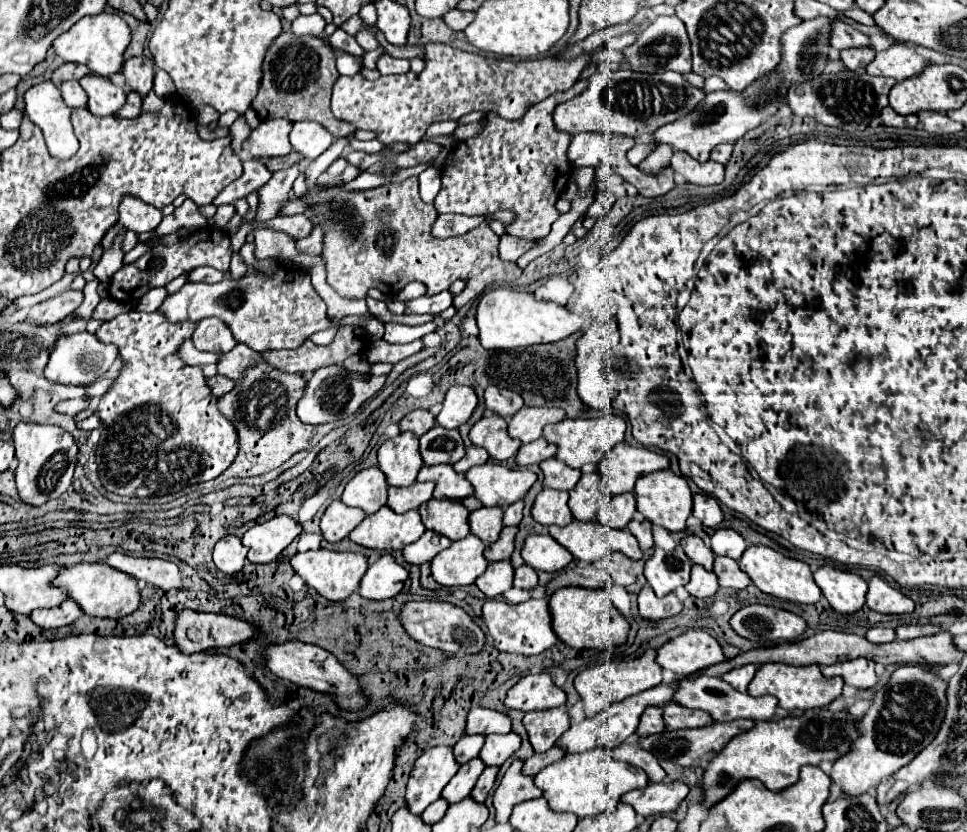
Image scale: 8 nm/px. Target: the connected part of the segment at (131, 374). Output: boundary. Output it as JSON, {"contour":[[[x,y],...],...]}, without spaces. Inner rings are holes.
{"contour":[[[129,311],[117,315],[111,321],[105,321],[97,331],[97,337],[103,343],[113,343],[119,347],[119,355],[125,361],[121,375],[115,379],[113,387],[103,395],[99,403],[99,417],[105,425],[105,433],[95,447],[95,457],[99,465],[99,477],[107,491],[127,495],[127,497],[149,497],[165,495],[179,491],[187,485],[203,483],[215,479],[223,473],[237,455],[237,431],[231,421],[227,421],[217,409],[217,397],[211,395],[211,389],[205,383],[201,367],[185,365],[175,357],[177,347],[193,335],[195,323],[169,323],[161,313],[143,313]],[[163,417],[173,419],[175,431],[169,433],[163,429]]]}

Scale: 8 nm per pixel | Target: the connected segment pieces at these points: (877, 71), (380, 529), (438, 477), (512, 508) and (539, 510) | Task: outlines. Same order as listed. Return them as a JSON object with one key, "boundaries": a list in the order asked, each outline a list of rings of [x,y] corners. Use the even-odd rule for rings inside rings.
{"boundaries":[[[[893,43],[889,49],[879,51],[875,59],[865,67],[865,71],[869,75],[885,75],[903,81],[907,77],[917,75],[925,65],[927,61],[917,55],[911,47],[903,43]]],[[[383,505],[377,513],[367,515],[351,531],[349,539],[363,547],[393,551],[417,541],[423,531],[425,525],[421,523],[417,509],[411,509],[409,513],[393,513],[393,509]]],[[[425,465],[419,471],[417,481],[433,481],[435,499],[465,499],[473,495],[473,487],[467,481],[465,473],[455,473],[455,469],[449,465]]],[[[515,501],[513,505],[509,505],[505,509],[505,517],[503,517],[503,523],[505,525],[519,525],[523,517],[523,501]]],[[[543,489],[533,505],[533,519],[545,527],[549,525],[569,525],[573,521],[571,509],[567,507],[569,495],[565,491],[555,489]]]]}

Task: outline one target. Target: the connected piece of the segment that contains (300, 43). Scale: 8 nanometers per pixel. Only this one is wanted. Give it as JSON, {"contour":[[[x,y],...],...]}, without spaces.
{"contour":[[[281,33],[267,51],[263,63],[263,79],[259,85],[259,93],[253,99],[253,109],[259,113],[261,119],[311,119],[321,123],[333,137],[351,135],[355,127],[345,121],[337,121],[329,109],[331,85],[339,75],[335,69],[335,59],[337,57],[333,49],[321,37],[295,37],[293,33]]]}

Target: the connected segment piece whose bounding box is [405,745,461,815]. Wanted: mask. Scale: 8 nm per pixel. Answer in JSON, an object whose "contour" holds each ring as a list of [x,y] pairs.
{"contour":[[[441,745],[425,751],[415,761],[415,767],[407,783],[405,801],[409,803],[411,813],[421,815],[429,803],[439,799],[443,787],[453,779],[459,767],[461,765],[457,765],[451,747]]]}

